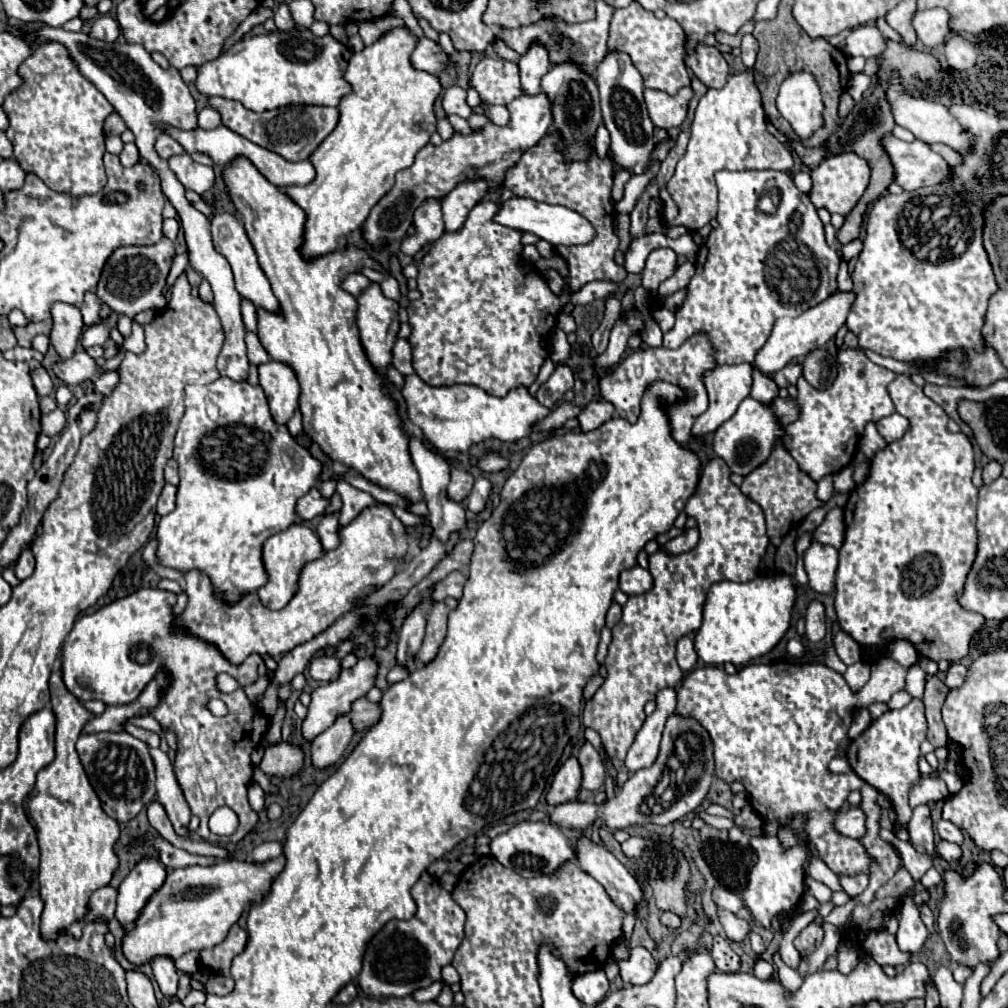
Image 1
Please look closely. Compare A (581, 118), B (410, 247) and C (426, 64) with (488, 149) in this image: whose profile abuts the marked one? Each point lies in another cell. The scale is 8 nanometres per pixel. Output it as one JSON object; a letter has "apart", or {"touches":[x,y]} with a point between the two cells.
{"A":{"touches":[551,107]},"B":{"touches":[422,203]},"C":"apart"}

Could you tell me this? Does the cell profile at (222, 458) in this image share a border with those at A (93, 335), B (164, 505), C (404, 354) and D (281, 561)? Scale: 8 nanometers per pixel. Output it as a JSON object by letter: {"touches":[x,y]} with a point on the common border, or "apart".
{"A":"apart","B":{"touches":[175,504]},"C":"apart","D":{"touches":[261,552]}}

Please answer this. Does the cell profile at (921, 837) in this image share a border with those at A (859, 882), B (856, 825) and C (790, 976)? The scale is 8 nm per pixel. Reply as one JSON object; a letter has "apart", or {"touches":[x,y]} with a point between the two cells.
{"A":"apart","B":"apart","C":"apart"}

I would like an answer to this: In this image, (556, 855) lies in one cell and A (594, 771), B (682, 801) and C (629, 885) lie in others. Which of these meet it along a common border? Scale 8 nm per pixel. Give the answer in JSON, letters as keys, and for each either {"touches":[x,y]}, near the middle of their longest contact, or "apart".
{"A":"apart","B":{"touches":[552,823]},"C":{"touches":[575,853]}}

